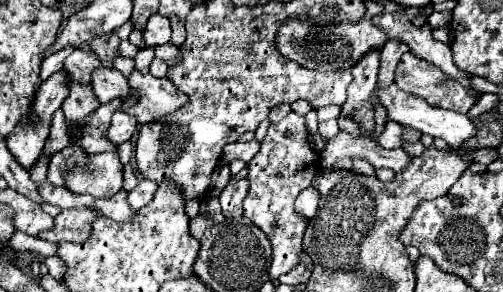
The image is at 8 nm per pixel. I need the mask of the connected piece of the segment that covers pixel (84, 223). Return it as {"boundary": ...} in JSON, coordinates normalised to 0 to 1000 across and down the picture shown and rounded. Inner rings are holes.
{"boundary":[[[127,716],[111,750],[111,777],[103,791],[87,791],[76,812],[123,832],[123,825],[171,825],[183,805],[183,757],[191,757],[195,736],[187,716]]]}

